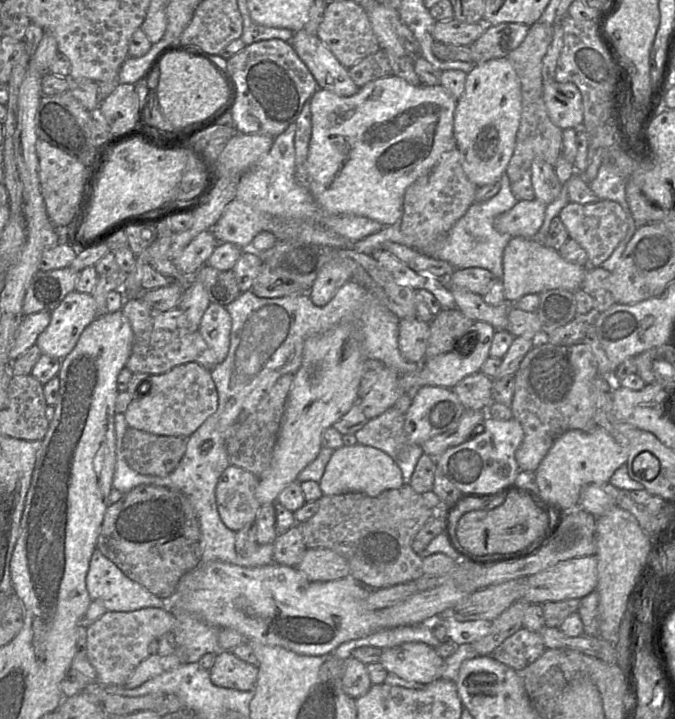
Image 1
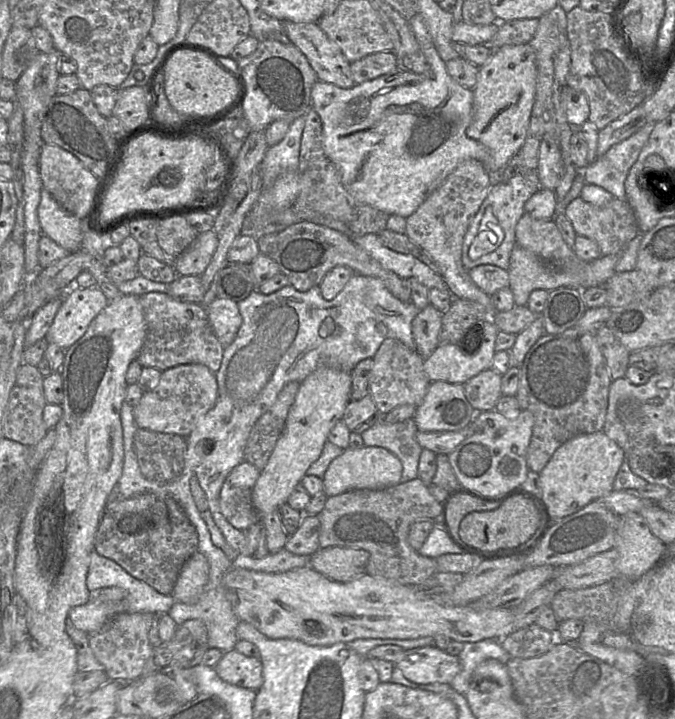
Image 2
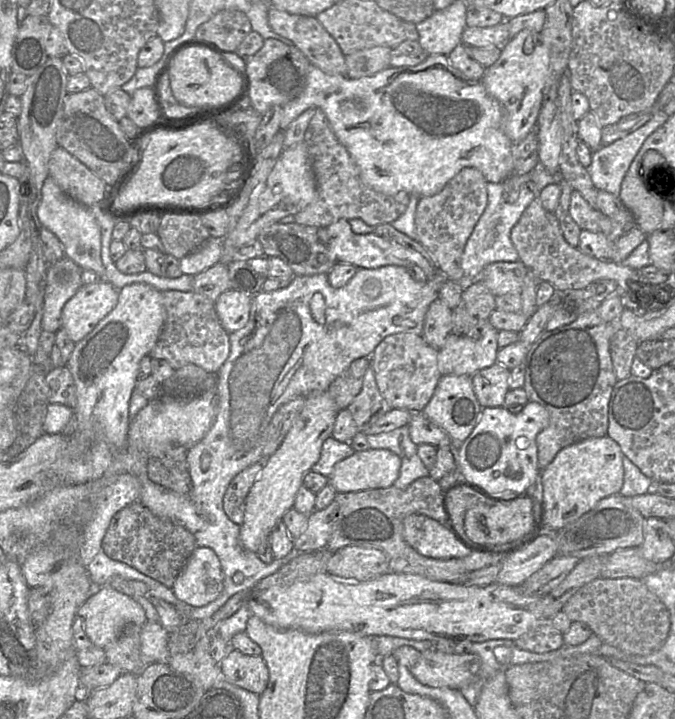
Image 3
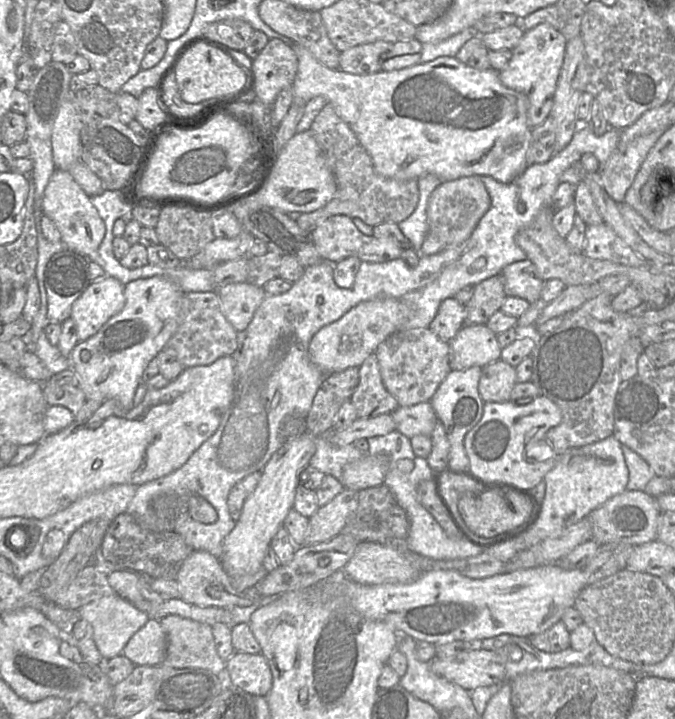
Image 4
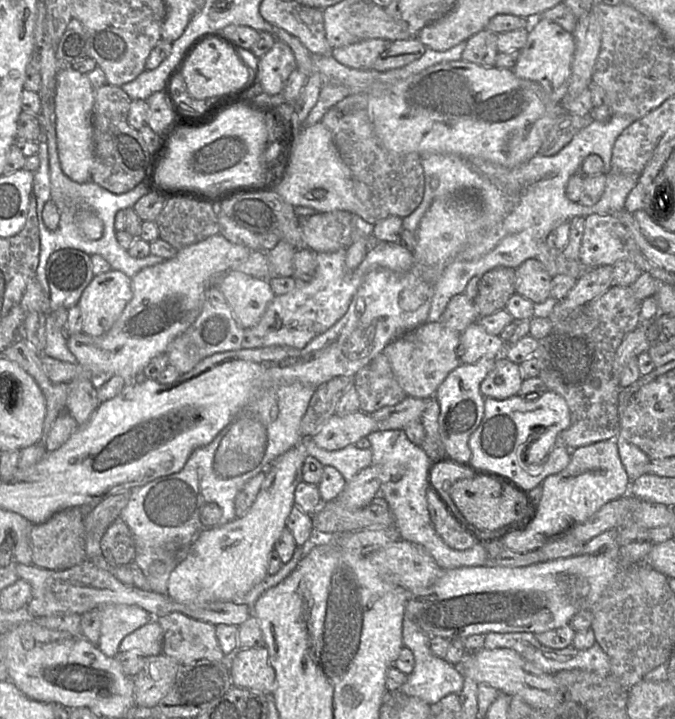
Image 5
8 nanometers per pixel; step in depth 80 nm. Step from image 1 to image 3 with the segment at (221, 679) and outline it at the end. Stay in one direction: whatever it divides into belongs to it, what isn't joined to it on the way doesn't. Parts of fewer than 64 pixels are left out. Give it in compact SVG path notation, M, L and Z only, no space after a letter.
M230 649L218 665L222 677L235 686L259 696L267 688L269 670L261 655L249 656Z

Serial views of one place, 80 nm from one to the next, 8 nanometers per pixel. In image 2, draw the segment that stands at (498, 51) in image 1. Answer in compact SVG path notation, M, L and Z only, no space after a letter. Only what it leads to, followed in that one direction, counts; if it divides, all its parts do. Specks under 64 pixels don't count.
M537 18L502 22L491 41L483 45L495 51L505 45L528 43L534 36L538 24L539 19Z

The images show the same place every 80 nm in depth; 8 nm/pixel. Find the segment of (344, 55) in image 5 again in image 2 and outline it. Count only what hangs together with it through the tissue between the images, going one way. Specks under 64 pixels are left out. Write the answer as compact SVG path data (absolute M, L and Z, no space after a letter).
M378 52L350 63L350 72L355 84L397 71L397 59L393 52Z

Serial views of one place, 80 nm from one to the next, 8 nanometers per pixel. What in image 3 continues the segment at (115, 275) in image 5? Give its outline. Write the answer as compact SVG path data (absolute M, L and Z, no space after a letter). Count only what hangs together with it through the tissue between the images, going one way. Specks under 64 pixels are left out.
M106 280L83 285L63 306L61 327L77 343L88 335L118 302L119 290Z

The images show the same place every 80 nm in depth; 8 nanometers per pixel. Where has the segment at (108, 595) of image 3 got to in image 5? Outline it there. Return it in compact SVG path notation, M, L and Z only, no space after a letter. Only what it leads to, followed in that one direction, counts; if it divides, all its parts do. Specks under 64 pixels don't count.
M107 604L99 608L101 629L98 647L108 657L115 657L123 639L152 620L150 613L137 606Z

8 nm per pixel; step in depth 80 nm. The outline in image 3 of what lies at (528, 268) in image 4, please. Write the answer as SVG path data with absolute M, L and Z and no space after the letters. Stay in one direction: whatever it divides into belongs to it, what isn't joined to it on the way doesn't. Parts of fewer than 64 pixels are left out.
M497 262L487 265L480 280L495 296L520 293L529 269L521 262Z

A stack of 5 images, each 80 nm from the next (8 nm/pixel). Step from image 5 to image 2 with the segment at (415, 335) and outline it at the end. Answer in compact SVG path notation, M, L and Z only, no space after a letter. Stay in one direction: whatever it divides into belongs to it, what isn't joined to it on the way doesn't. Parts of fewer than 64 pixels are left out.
M388 338L382 342L372 360L368 393L383 415L403 404L418 407L423 402L431 381L424 370L424 358L415 349L406 347L397 339Z

